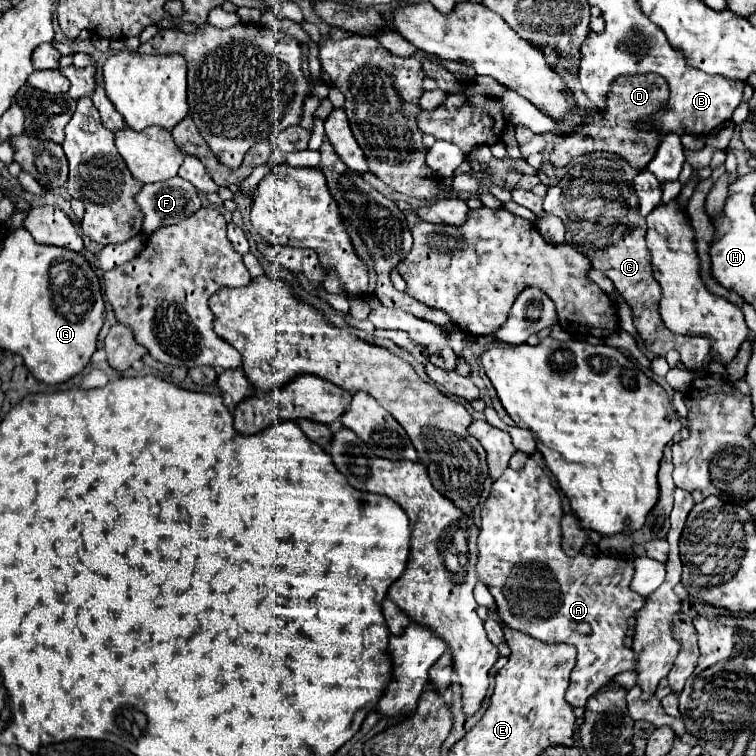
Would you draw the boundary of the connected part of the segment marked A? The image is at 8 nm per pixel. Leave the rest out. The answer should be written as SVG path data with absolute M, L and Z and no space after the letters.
M528 460L522 470L504 470L500 480L492 484L490 496L482 506L482 528L478 536L476 574L496 598L500 618L514 630L528 632L542 642L566 642L578 648L578 662L570 676L566 700L578 708L612 676L636 668L636 652L624 646L628 618L646 604L646 598L630 588L634 568L630 560L614 556L566 556L562 550L562 506L548 472L536 462Z

